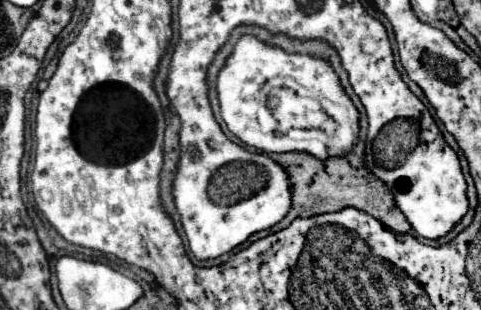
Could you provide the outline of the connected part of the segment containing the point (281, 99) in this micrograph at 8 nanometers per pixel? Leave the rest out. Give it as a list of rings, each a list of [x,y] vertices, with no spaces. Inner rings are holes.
[[[242,35],[236,41],[234,51],[228,55],[224,67],[218,71],[216,91],[220,101],[220,115],[228,131],[234,133],[242,143],[252,145],[258,151],[298,151],[326,161],[330,157],[350,153],[358,143],[360,113],[356,107],[352,107],[352,99],[346,95],[336,71],[326,59],[300,53],[286,53],[284,49],[268,45],[254,35]]]

